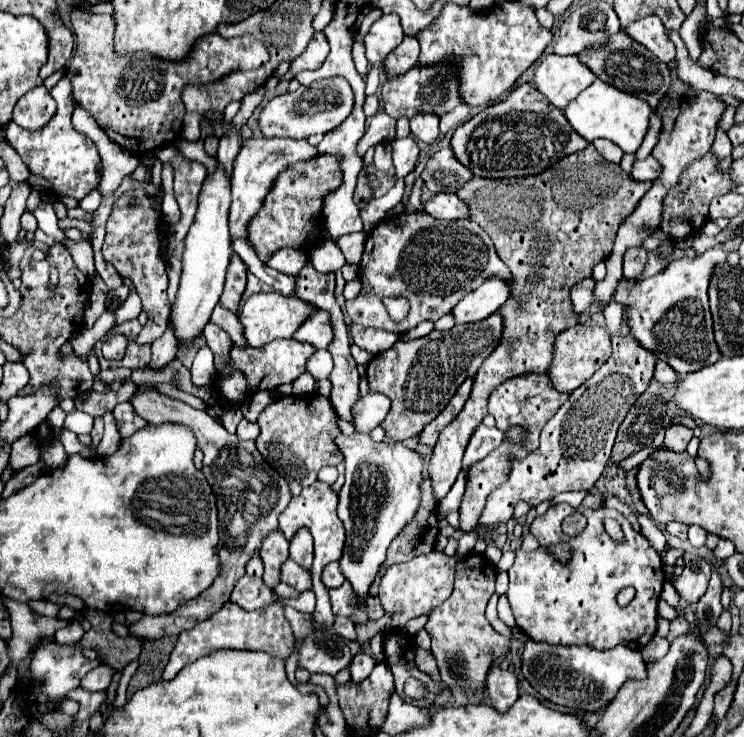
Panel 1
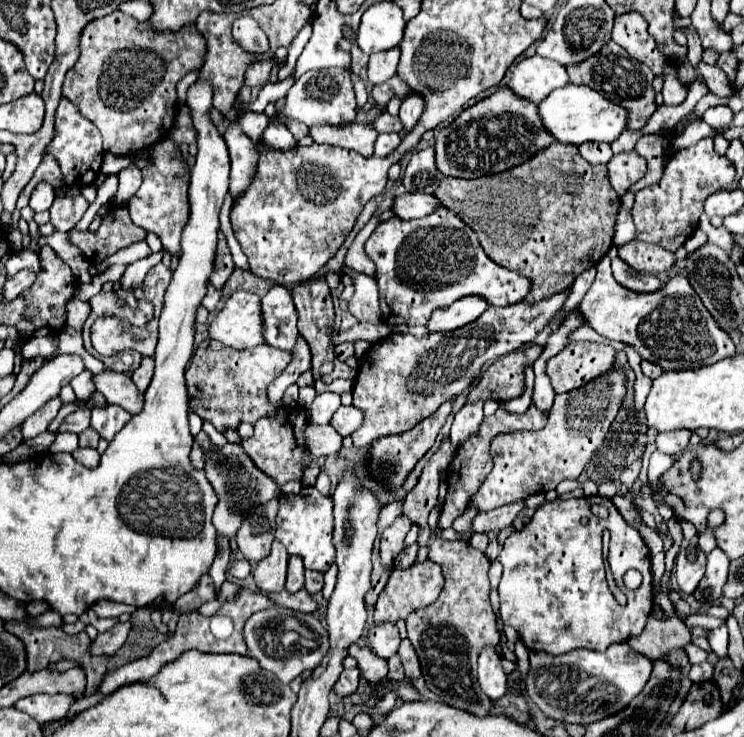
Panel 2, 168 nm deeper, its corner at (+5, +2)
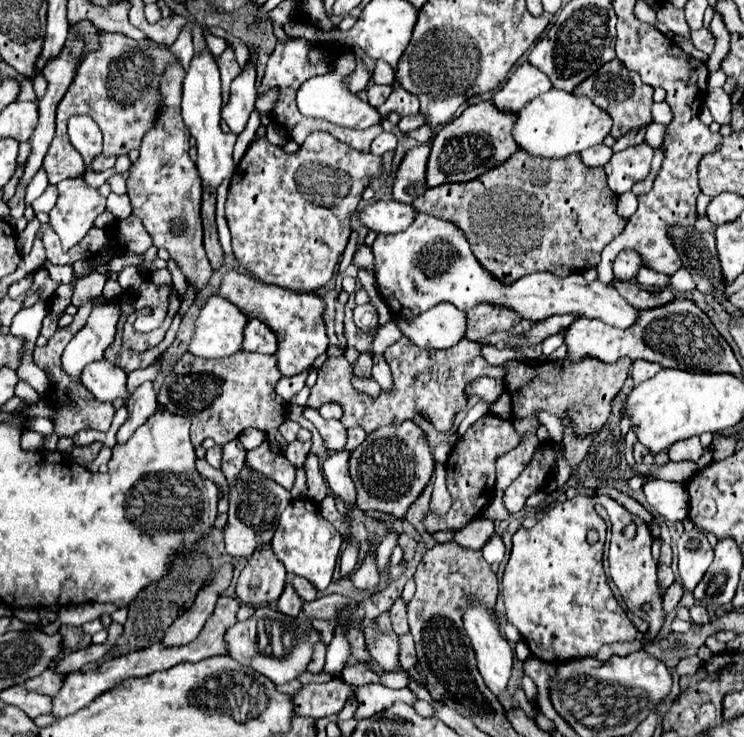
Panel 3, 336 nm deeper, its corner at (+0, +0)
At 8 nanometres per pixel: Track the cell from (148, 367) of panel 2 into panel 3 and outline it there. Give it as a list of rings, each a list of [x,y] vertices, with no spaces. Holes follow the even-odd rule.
[[[147,380],[143,382],[131,396],[129,404],[127,404],[127,410],[129,410],[129,418],[125,420],[125,424],[119,428],[117,432],[117,442],[123,444],[127,442],[133,432],[147,422],[147,418],[151,416],[151,412],[155,412],[157,408],[157,392],[153,388],[153,382]]]

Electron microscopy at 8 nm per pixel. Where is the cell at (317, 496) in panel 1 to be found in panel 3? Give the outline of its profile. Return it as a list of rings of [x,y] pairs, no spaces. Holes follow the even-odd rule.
[[[295,498],[289,504],[289,508],[281,514],[279,528],[273,536],[271,546],[273,546],[273,552],[277,554],[277,558],[285,564],[287,574],[307,578],[315,584],[315,588],[319,592],[323,592],[331,584],[335,564],[341,554],[341,542],[343,542],[341,534],[335,530],[333,524],[329,524],[321,516],[317,502],[313,502],[309,498]]]

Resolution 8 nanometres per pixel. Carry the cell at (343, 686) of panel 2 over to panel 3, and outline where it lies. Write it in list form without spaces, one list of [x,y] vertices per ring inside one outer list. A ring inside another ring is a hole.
[[[333,678],[325,684],[307,684],[297,696],[293,696],[295,714],[319,720],[341,712],[345,702],[353,696],[353,686],[343,678]]]

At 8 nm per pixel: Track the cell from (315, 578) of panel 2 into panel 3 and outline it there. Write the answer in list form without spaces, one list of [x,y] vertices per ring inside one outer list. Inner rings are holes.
[[[295,576],[295,578],[291,580],[291,584],[295,586],[295,590],[297,590],[297,594],[301,596],[301,600],[315,600],[317,594],[319,594],[319,592],[315,592],[315,586],[313,586],[309,580],[303,580],[301,576]]]

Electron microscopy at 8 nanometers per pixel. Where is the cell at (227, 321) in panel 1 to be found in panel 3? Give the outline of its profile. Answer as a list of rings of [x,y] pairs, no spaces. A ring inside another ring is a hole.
[[[171,64],[161,78],[161,96],[163,110],[157,118],[157,124],[143,136],[141,156],[131,166],[131,176],[127,178],[127,194],[131,198],[133,214],[143,222],[145,230],[153,238],[157,248],[165,248],[171,258],[177,262],[185,280],[195,286],[199,294],[213,276],[213,268],[205,256],[203,248],[203,224],[201,224],[201,202],[203,188],[195,168],[195,162],[189,158],[189,132],[183,124],[179,112],[181,84],[183,84],[181,64]]]

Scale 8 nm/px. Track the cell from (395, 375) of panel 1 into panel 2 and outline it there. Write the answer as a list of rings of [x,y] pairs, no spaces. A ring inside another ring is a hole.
[[[558,292],[534,304],[520,302],[506,308],[490,306],[478,320],[470,322],[462,330],[454,330],[454,334],[428,334],[422,338],[392,334],[376,342],[360,358],[360,368],[352,390],[352,404],[364,412],[362,426],[352,434],[354,446],[362,448],[376,438],[406,432],[422,418],[434,414],[440,404],[456,400],[456,396],[470,388],[486,360],[496,360],[502,354],[530,344],[536,334],[548,326],[552,316],[560,312],[566,294],[568,292]]]

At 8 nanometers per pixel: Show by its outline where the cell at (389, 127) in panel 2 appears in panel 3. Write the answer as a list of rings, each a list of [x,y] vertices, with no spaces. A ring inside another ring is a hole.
[[[419,112],[419,114],[415,114],[415,116],[403,116],[401,120],[399,120],[399,124],[397,124],[397,130],[401,130],[401,132],[411,132],[411,130],[417,130],[419,126],[423,126],[425,124],[425,118],[423,118],[423,114]]]

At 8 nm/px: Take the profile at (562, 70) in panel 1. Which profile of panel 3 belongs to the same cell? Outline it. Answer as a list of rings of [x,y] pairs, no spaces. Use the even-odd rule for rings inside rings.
[[[523,62],[517,66],[507,84],[493,96],[493,104],[501,110],[519,112],[519,108],[527,106],[527,102],[531,102],[535,96],[549,90],[551,80],[547,80],[547,76],[543,76],[543,72],[539,72],[533,64]]]

